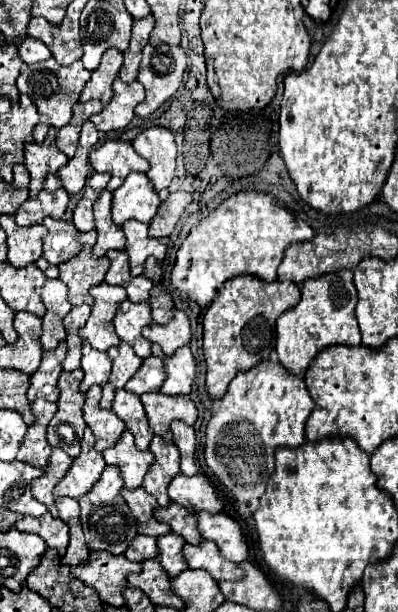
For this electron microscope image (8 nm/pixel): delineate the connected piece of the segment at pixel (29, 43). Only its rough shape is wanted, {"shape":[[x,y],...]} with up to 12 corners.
{"shape":[[26,38],[18,54],[26,64],[48,60],[48,46]]}

